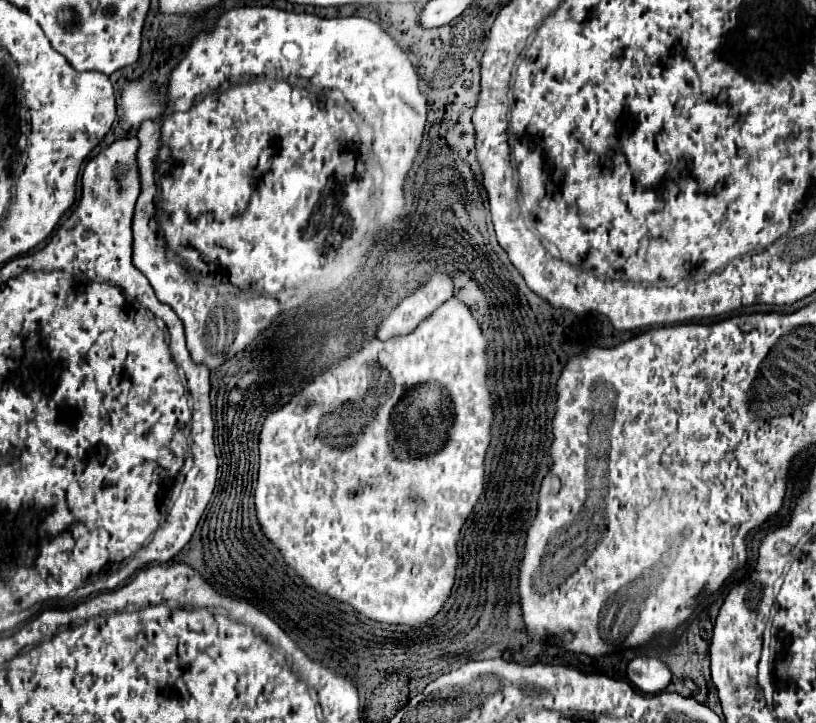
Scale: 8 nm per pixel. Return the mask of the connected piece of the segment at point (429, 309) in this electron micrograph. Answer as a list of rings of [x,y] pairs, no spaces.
[[[434,272],[422,288],[404,298],[398,308],[394,308],[378,328],[378,340],[390,340],[396,336],[406,336],[416,330],[416,326],[426,320],[438,306],[452,298],[452,280],[444,272]]]

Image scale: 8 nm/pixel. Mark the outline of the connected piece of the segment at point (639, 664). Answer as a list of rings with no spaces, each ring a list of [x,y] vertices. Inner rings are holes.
[[[634,658],[626,672],[630,682],[646,694],[662,692],[672,682],[672,670],[658,658]]]

